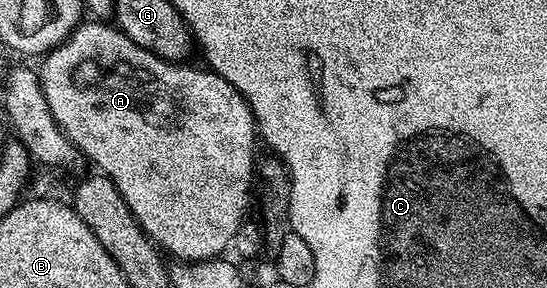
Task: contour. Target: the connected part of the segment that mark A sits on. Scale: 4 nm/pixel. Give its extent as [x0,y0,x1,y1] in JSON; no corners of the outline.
[38,20,258,263]

